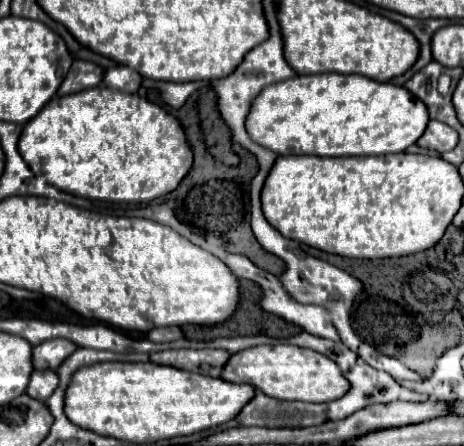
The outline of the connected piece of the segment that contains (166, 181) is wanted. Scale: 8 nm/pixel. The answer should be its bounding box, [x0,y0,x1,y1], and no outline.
[18,86,192,202]

